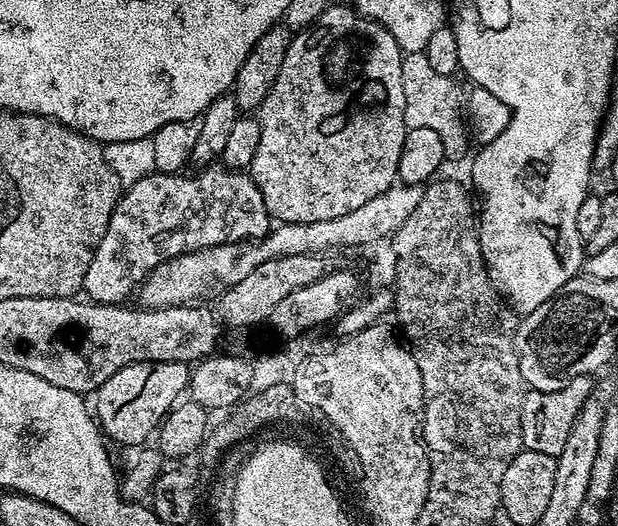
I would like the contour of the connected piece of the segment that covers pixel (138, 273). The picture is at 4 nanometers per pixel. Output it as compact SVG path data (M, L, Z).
M212 163L206 167L200 168L199 173L195 173L192 177L188 175L180 175L177 173L150 173L145 175L145 179L137 179L137 183L126 186L125 192L120 196L119 201L115 205L113 215L109 219L109 227L105 231L105 235L101 239L101 243L97 247L97 251L93 255L93 263L89 263L89 271L85 271L85 279L83 280L82 292L86 294L90 300L100 305L121 305L128 300L127 296L134 294L138 290L139 286L142 285L148 274L151 273L152 269L158 267L161 254L155 250L155 236L158 235L159 229L163 229L167 225L167 233L171 237L175 237L175 249L176 254L180 253L192 253L195 249L200 248L201 243L209 245L225 245L228 243L242 243L244 241L254 241L258 238L264 237L267 233L271 232L273 228L273 218L267 214L267 208L265 207L263 200L261 199L261 193L257 191L255 186L255 180L248 175L246 172L238 169L225 169L222 164Z

